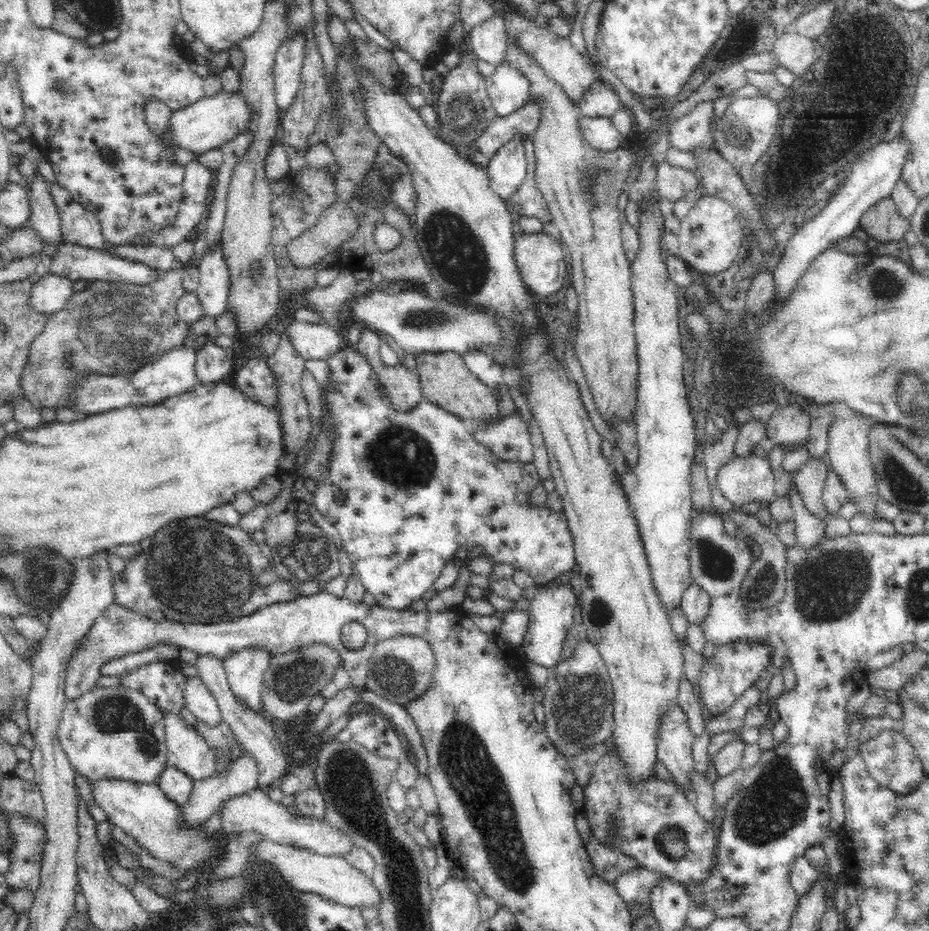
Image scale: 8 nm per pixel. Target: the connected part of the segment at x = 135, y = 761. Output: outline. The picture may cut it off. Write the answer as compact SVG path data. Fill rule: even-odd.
M96 685L76 698L67 699L58 736L73 768L89 780L113 776L152 783L157 782L162 766L166 765L160 708L135 688Z

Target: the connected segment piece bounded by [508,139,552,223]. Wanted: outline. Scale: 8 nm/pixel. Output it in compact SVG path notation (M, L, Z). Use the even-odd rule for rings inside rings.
M522 139L524 158L526 159L525 177L516 192L512 194L508 205L511 212L519 216L537 218L543 223L550 222L552 215L539 189L534 182L534 149L530 139Z

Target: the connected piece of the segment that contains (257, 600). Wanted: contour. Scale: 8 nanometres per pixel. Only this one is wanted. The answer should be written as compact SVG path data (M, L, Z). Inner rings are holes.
M192 517L169 523L152 538L149 551L141 558L129 559L123 575L114 574L115 602L138 612L161 610L170 620L180 622L216 623L234 621L259 608L292 602L298 593L292 578L280 578L272 572L270 561L262 555L259 544L248 533L236 527Z

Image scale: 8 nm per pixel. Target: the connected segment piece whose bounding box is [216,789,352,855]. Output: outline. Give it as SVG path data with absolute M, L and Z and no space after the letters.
M252 789L244 794L232 796L220 802L216 813L220 817L220 831L224 833L257 833L276 842L305 846L320 854L340 855L340 852L352 847L348 837L344 837L342 833L338 833L338 829L330 827L324 821L304 815L297 819L290 816L284 805L274 803L268 798L266 790Z

